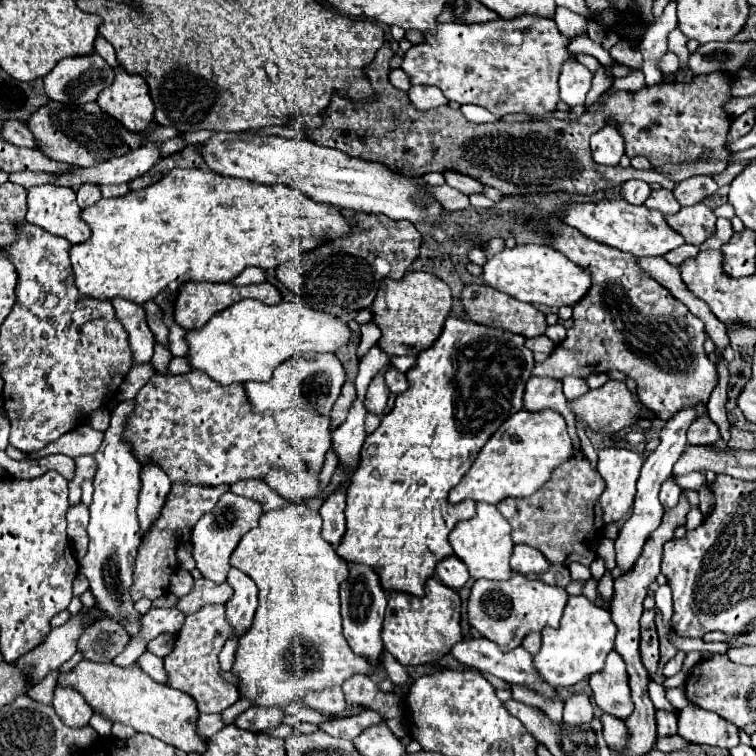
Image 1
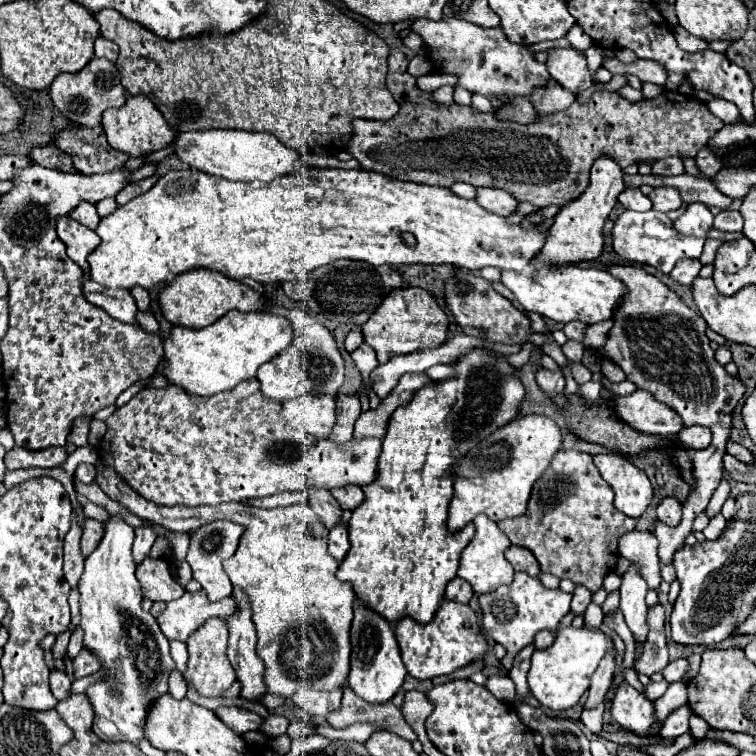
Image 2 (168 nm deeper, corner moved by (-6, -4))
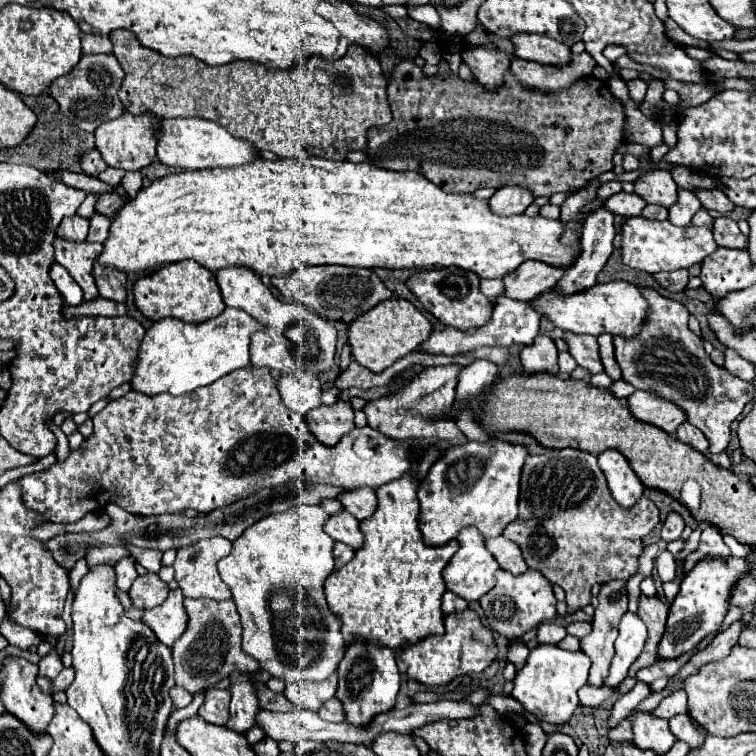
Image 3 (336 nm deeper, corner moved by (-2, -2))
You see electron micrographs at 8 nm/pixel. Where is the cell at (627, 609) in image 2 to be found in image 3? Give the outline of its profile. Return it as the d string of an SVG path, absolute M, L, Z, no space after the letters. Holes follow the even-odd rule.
M630 610L622 614L618 630L620 634L616 638L616 654L610 664L610 674L604 682L606 686L618 686L626 678L630 664L640 656L644 642L648 638L648 630L644 622L640 622L640 616Z

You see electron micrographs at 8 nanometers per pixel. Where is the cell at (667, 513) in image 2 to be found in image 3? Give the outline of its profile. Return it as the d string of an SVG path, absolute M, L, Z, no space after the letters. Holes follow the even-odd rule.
M668 512L666 520L662 522L662 540L664 540L664 542L678 540L680 534L682 534L682 530L684 530L684 526L686 526L686 524L684 524L684 520L682 520L680 514Z

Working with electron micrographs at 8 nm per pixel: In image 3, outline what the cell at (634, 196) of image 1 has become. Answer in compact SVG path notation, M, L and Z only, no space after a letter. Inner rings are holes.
M618 192L604 202L604 208L608 208L614 214L620 216L638 216L644 210L646 202L638 194L628 194L628 192Z

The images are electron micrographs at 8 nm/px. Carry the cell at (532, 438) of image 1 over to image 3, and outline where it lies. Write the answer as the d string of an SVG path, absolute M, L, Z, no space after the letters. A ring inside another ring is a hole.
M488 436L488 442L468 440L464 446L448 448L428 470L420 484L420 532L428 546L442 546L456 538L464 526L476 526L486 538L500 536L518 516L520 474L530 456L524 444L504 442Z

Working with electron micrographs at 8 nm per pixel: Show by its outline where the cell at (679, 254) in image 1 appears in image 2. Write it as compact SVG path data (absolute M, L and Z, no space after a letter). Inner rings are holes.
M680 260L676 268L670 272L670 278L682 286L692 286L692 280L698 276L702 264L698 260Z

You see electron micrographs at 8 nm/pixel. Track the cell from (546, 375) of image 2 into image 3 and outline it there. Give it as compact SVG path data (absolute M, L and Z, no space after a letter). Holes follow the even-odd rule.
M538 334L536 342L532 346L526 346L520 352L520 362L526 370L526 374L558 374L558 362L556 362L558 350L552 342L552 338Z

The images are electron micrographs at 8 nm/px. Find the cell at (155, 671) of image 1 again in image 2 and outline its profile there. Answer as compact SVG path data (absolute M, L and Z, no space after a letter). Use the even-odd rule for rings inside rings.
M176 670L176 672L172 672L172 676L170 676L170 680L168 680L168 686L170 686L170 694L174 696L174 698L184 698L186 696L186 682L184 682L184 678L182 678L182 674Z

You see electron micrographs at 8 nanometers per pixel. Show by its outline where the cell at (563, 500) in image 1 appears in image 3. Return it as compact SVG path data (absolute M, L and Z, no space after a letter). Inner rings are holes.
M562 448L526 458L520 480L520 514L504 528L502 536L520 546L528 568L540 570L544 578L564 588L568 612L574 612L590 604L594 582L604 584L610 580L628 580L636 574L636 560L642 550L642 538L658 522L658 508L648 498L642 498L628 510L616 506L616 500L606 486L606 478L596 464L596 456L574 448Z

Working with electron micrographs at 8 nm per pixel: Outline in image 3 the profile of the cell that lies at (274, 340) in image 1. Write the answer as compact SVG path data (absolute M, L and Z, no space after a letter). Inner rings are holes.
M226 308L220 316L200 324L186 324L174 318L158 320L146 330L136 374L130 384L134 390L144 394L168 392L172 396L208 386L232 370L240 370L250 364L250 336L258 330L264 330L264 326L238 308Z

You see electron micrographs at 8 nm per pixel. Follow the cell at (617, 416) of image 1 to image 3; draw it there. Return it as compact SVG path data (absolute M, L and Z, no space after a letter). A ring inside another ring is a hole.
M636 390L632 396L628 396L628 408L636 420L654 424L668 434L674 434L686 420L686 414L678 406L644 390Z

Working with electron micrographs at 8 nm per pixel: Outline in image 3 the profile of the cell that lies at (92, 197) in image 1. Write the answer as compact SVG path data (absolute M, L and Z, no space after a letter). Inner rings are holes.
M74 214L74 216L68 216L68 218L64 218L60 222L56 234L62 236L62 238L66 238L66 240L78 242L78 240L86 240L88 226L90 226L90 222L86 218L80 218L78 214Z

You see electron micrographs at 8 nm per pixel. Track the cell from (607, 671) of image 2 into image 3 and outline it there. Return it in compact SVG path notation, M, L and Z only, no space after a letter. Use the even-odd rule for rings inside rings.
M612 580L612 582L602 584L598 600L600 600L600 604L598 604L596 614L594 614L592 632L580 640L580 650L586 652L590 656L590 660L592 660L590 678L588 678L590 686L602 686L604 678L608 676L608 666L610 666L612 654L614 654L614 640L616 640L616 634L618 634L618 622L620 622L622 614L628 608L628 598L626 598L626 590L624 590L624 582L622 580Z

